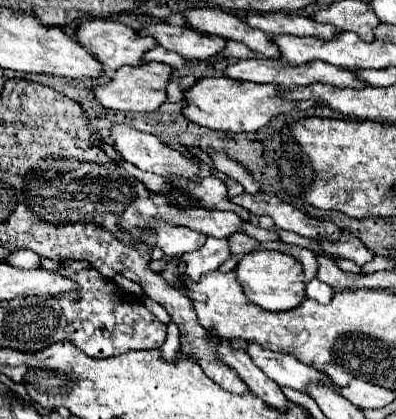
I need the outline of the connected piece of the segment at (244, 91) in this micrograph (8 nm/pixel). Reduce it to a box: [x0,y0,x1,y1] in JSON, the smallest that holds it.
[182,78,318,132]

